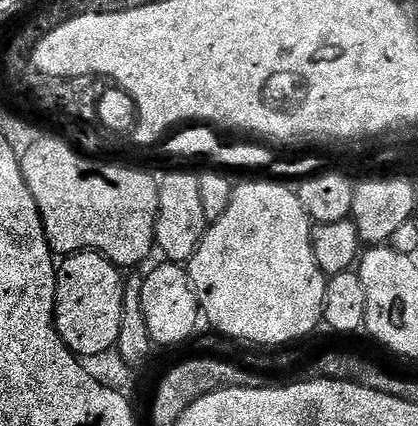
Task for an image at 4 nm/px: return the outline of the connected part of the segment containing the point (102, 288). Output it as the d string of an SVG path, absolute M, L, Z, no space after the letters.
M76 252L61 261L54 299L54 324L75 356L102 356L117 345L125 293L124 276L118 265L98 252Z

